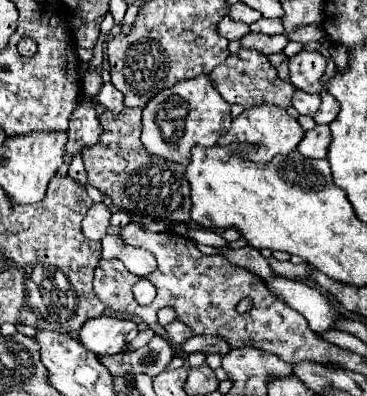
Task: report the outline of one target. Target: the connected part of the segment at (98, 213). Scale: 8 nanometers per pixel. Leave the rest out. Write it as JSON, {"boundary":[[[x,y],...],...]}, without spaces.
{"boundary":[[[96,203],[88,209],[84,221],[82,221],[82,233],[88,241],[102,241],[102,237],[106,235],[108,229],[108,221],[110,221],[112,211],[104,205],[104,203]]]}

